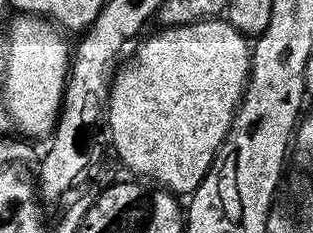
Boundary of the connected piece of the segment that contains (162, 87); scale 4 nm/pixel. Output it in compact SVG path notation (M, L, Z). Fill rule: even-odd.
M223 18L167 26L159 31L163 32L148 40L140 39L134 45L135 53L118 65L111 81L111 95L107 98L105 124L109 136L111 132L111 144L120 162L131 171L128 173L146 178L172 194L190 194L205 178L227 137L235 109L243 99L243 90L251 75L253 52L247 49L248 37L241 35Z

